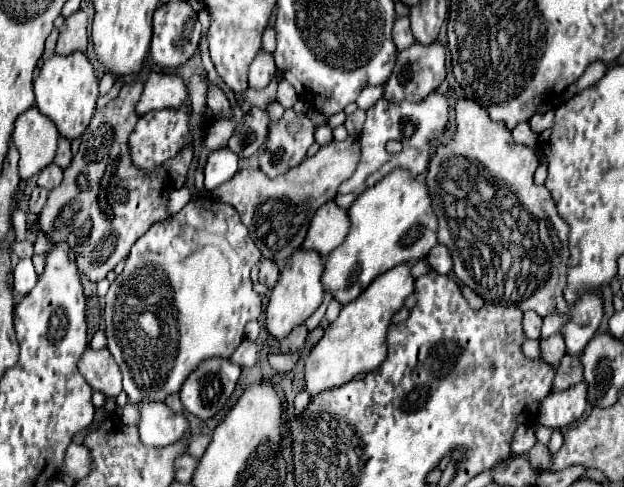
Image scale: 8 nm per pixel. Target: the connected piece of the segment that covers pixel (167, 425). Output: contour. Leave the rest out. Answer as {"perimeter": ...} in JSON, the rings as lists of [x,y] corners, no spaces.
{"perimeter":[[[143,402],[139,404],[137,430],[145,446],[163,448],[167,444],[177,442],[189,430],[189,422],[183,414],[171,412],[163,402]]]}

